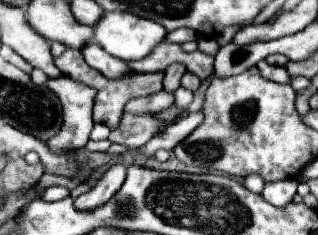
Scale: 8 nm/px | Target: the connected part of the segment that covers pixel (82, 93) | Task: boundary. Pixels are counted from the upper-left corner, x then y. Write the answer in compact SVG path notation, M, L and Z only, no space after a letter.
M67 76L49 80L49 88L59 96L63 104L63 126L59 134L47 140L49 148L55 152L73 152L73 148L85 148L93 130L91 108L95 90Z

